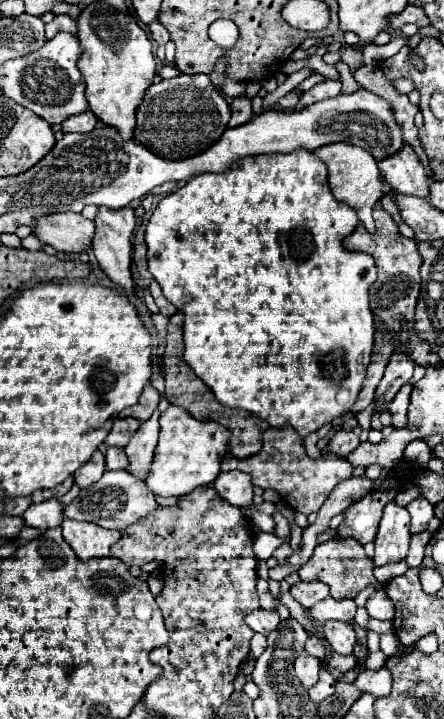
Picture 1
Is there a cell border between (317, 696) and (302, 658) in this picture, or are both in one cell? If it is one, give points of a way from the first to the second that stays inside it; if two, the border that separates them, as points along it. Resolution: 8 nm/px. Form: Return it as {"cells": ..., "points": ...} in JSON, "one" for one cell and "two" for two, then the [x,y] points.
{"cells":"two","points":[[308,690],[311,687],[313,687],[313,685],[317,684],[318,676],[320,673],[321,661]]}

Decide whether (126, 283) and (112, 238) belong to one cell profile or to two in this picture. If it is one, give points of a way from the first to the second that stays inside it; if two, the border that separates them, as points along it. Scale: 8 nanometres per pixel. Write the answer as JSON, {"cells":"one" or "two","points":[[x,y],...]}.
{"cells":"one","points":[[104,250]]}

